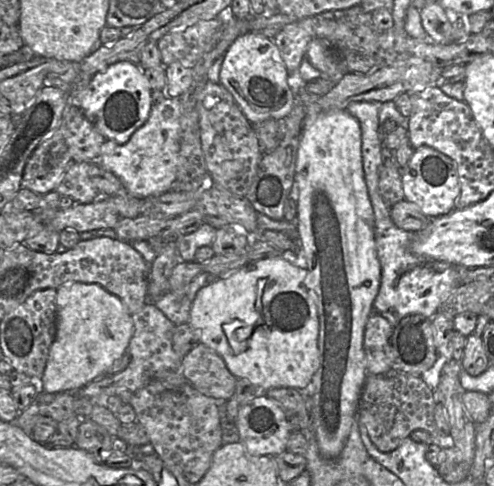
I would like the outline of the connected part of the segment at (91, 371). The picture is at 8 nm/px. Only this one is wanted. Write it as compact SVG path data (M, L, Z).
M65 282L56 291L56 334L44 373L40 380L35 380L42 391L50 394L76 391L105 376L112 365L128 350L134 330L132 314L120 298L102 286L95 283Z

